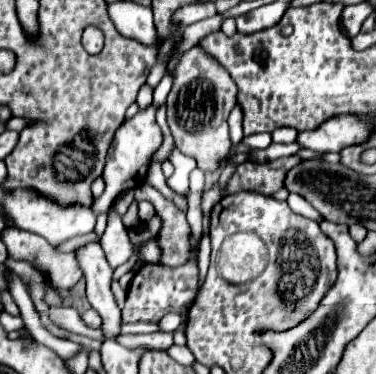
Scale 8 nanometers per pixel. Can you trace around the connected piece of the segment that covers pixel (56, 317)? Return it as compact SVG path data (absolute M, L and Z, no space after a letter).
M46 286L46 302L50 306L50 320L62 328L62 330L68 330L68 332L74 332L74 334L82 334L82 336L88 336L88 338L98 338L102 340L102 330L94 330L90 326L86 326L86 322L80 318L80 314L70 308L70 306L62 306L62 300L54 294L54 290L50 286Z

